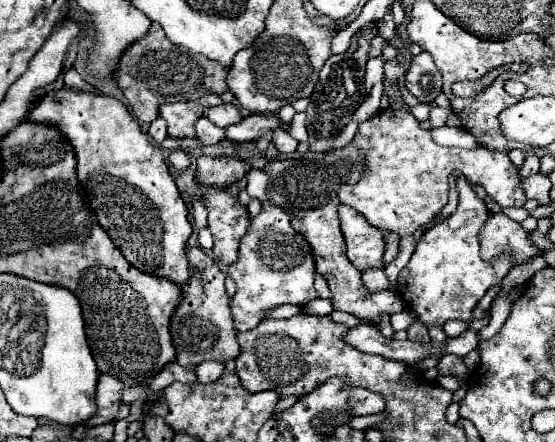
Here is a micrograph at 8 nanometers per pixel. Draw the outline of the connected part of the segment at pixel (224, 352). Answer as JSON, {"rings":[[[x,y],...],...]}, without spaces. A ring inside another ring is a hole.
{"rings":[[[188,246],[186,256],[190,262],[190,280],[184,286],[180,286],[182,300],[170,318],[170,334],[172,334],[172,344],[176,346],[176,362],[194,368],[204,360],[218,360],[218,362],[234,360],[236,354],[240,352],[238,350],[240,346],[236,342],[236,330],[228,308],[224,274],[220,272],[220,268],[216,268],[216,262],[212,262],[212,258],[202,252],[202,248]],[[194,268],[198,268],[200,274],[198,280]]]}

